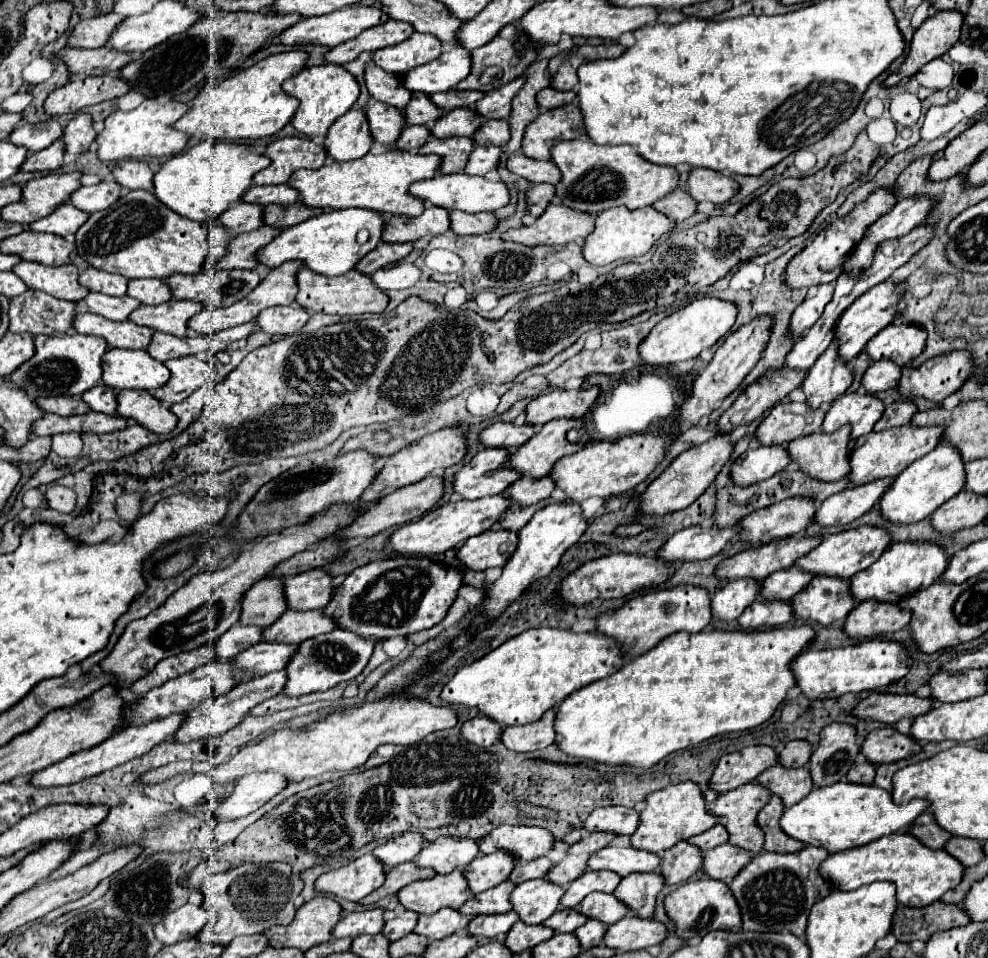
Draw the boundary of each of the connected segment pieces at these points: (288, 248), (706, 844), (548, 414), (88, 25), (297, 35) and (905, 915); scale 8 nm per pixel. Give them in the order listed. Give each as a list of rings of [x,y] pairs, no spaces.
[[[348,208],[348,210],[330,210],[320,216],[308,218],[296,226],[286,228],[278,238],[258,252],[260,264],[276,268],[286,260],[302,260],[314,272],[326,276],[340,276],[352,270],[362,256],[372,252],[382,242],[386,218],[382,212],[366,208]]]
[[[716,824],[716,826],[712,826],[710,830],[692,836],[688,842],[700,846],[702,850],[710,850],[710,848],[716,848],[716,846],[728,842],[728,830],[726,830],[722,824]]]
[[[592,386],[588,390],[554,390],[540,394],[526,406],[526,424],[540,428],[556,418],[582,418],[598,398],[598,392],[600,390]]]
[[[108,12],[90,20],[80,22],[70,38],[70,46],[72,48],[100,48],[106,46],[108,38],[112,36],[112,32],[122,24],[124,16],[116,14],[116,12]]]
[[[348,6],[348,8],[336,10],[336,12],[330,12],[330,14],[324,14],[324,16],[304,18],[298,24],[284,30],[280,38],[282,38],[284,44],[290,44],[290,46],[294,46],[294,44],[322,44],[322,46],[332,48],[332,46],[338,46],[342,42],[348,42],[348,40],[356,38],[358,34],[362,34],[368,28],[384,24],[388,18],[390,16],[384,10],[374,8],[374,6]]]
[[[942,900],[924,908],[900,906],[896,914],[898,918],[894,918],[892,934],[900,942],[912,942],[912,940],[928,942],[936,932],[944,932],[956,926],[966,926],[972,922],[964,908],[956,904],[946,904]]]

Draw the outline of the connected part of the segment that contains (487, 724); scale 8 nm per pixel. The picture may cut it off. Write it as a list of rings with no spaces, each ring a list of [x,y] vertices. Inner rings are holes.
[[[474,716],[462,724],[462,738],[476,746],[492,746],[500,738],[502,726],[484,716]]]

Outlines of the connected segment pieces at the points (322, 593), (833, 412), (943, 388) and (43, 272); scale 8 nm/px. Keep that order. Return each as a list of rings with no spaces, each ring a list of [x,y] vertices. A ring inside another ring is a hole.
[[[310,570],[296,576],[288,576],[284,580],[284,596],[288,608],[292,610],[322,610],[332,598],[334,586],[330,582],[330,574],[324,570]],[[296,606],[312,606],[312,608],[296,608]]]
[[[842,394],[832,402],[822,422],[822,432],[832,434],[850,424],[850,438],[856,440],[872,432],[876,420],[882,416],[884,404],[872,394]]]
[[[950,352],[932,358],[920,368],[904,366],[898,382],[898,392],[906,398],[926,398],[940,404],[946,396],[954,394],[960,384],[972,374],[972,360],[968,352]]]
[[[22,260],[12,268],[12,272],[18,274],[28,284],[28,288],[48,292],[62,300],[80,302],[90,292],[86,286],[78,282],[78,268],[74,264],[52,268],[38,262]]]

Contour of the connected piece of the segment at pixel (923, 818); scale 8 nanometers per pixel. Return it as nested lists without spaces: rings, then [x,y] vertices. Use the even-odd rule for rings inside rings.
[[[924,812],[916,818],[916,824],[912,824],[912,828],[908,828],[910,834],[918,836],[922,844],[926,844],[928,848],[944,848],[946,842],[952,838],[950,832],[946,832],[944,828],[938,826],[936,818],[932,812]]]

